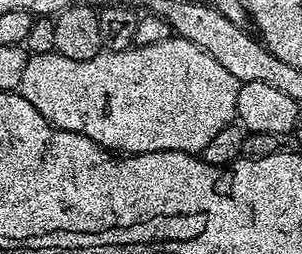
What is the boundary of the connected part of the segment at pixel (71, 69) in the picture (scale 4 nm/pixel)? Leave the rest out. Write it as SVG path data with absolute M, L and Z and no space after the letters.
M170 37L167 41L159 41L159 45L143 45L142 47L134 45L123 52L102 50L101 54L92 57L91 60L71 60L56 53L30 54L27 69L23 69L23 81L19 88L19 94L27 101L31 101L31 105L35 105L35 109L39 109L39 113L43 113L43 117L47 117L47 121L51 125L55 125L59 129L67 129L71 133L79 133L83 137L95 141L106 151L123 155L142 155L156 151L182 151L188 155L197 155L219 134L219 129L227 129L227 125L237 119L238 86L237 79L231 77L231 73L227 73L227 69L223 69L223 65L219 65L219 61L215 61L215 57L211 57L206 51L199 49L199 45L191 45L191 41L186 39Z

